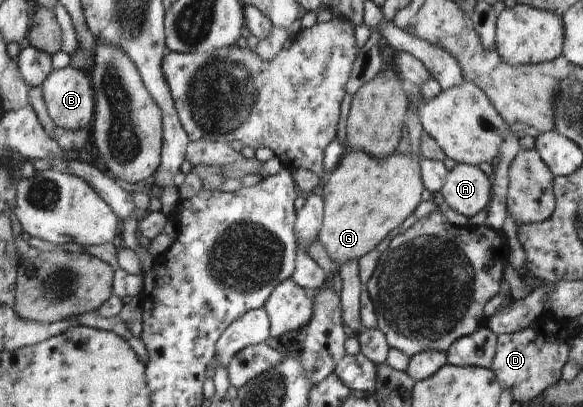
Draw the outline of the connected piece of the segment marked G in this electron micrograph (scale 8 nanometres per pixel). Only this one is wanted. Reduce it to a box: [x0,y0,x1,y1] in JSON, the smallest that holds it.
[319,150,423,265]

